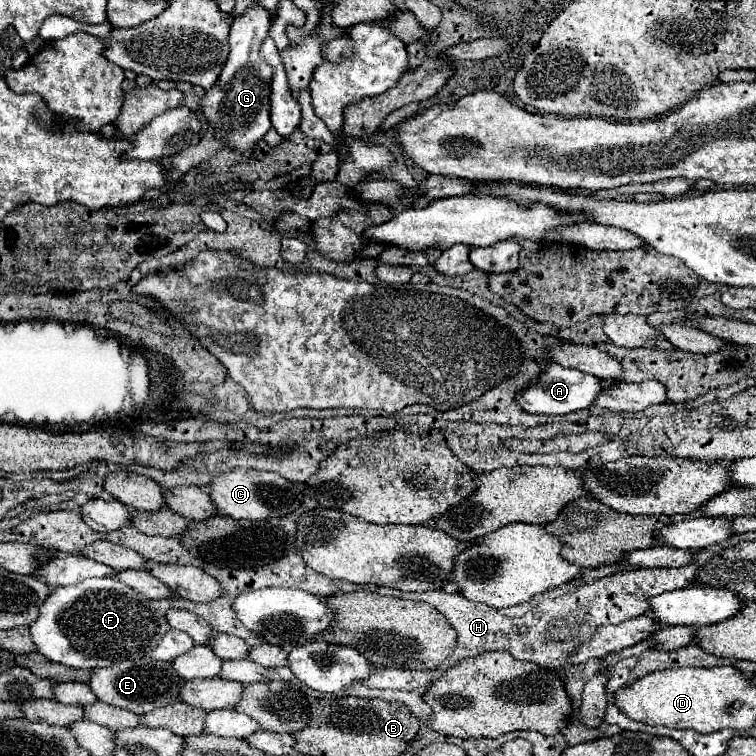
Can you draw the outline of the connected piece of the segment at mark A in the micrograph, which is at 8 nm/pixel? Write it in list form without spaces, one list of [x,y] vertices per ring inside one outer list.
[[[547,362],[547,366],[541,370],[539,378],[531,386],[517,392],[515,400],[529,414],[553,414],[553,416],[557,416],[557,414],[571,414],[571,412],[589,408],[591,402],[595,400],[595,396],[599,396],[601,388],[603,388],[603,384],[599,382],[599,378],[595,378],[591,374],[573,370],[573,368],[563,368],[555,362]]]

